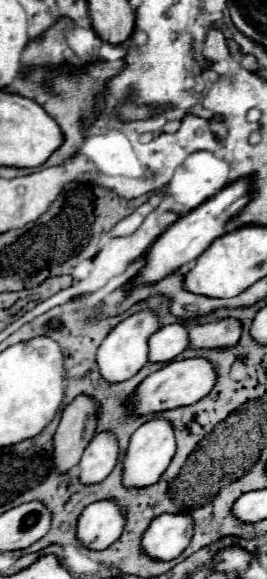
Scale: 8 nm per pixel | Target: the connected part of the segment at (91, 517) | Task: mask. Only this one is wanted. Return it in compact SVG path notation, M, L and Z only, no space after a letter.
M102 499L88 505L78 519L78 539L90 549L110 547L124 531L126 515L114 499Z

